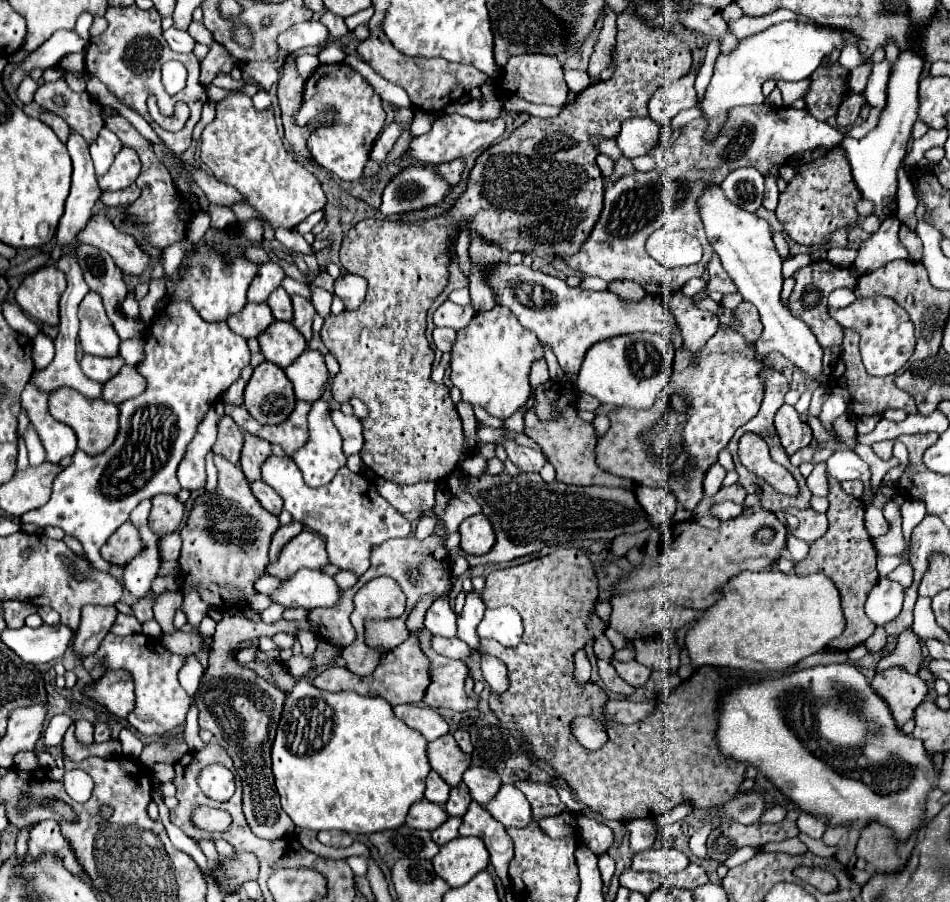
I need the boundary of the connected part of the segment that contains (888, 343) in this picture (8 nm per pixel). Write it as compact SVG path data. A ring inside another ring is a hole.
M871 296L871 298L855 300L845 308L829 308L829 314L841 326L853 328L861 334L859 350L861 350L863 366L871 376L889 376L899 372L915 350L913 324L907 312L887 296Z

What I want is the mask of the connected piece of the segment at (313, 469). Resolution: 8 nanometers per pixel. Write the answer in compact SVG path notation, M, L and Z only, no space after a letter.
M323 398L315 400L315 404L309 412L309 440L291 458L297 464L297 468L301 470L305 484L309 484L311 488L319 488L319 486L329 484L333 480L333 476L337 474L337 470L341 466L345 466L347 460L345 460L343 450L341 450L341 436L339 436L335 424L331 420L331 410L329 410L327 400L323 400Z

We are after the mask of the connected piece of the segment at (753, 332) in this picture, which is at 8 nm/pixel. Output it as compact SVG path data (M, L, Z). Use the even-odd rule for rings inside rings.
M743 302L737 310L735 310L737 318L741 320L741 328L737 328L737 332L741 332L747 340L755 342L763 331L758 311L755 306L751 306L751 302Z

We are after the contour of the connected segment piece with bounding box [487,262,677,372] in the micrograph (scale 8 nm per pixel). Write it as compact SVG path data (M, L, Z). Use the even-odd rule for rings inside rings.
M507 262L491 268L487 280L493 288L497 304L507 306L523 326L533 330L537 338L553 350L559 366L565 372L579 372L585 352L599 340L645 330L667 336L673 328L677 328L671 310L665 308L661 300L655 296L645 296L641 302L627 304L621 302L619 296L615 296L609 290L595 292L571 288L565 280L547 276L543 272L535 272L523 264L509 266ZM537 290L541 290L541 296L537 296Z

